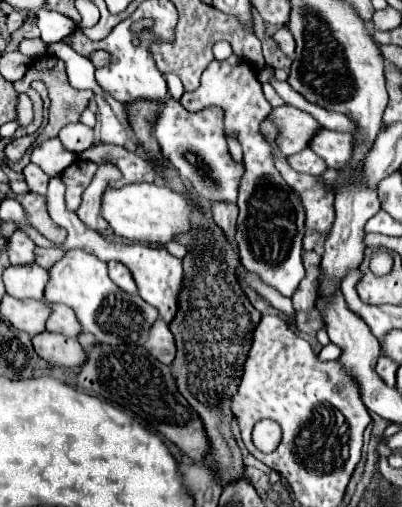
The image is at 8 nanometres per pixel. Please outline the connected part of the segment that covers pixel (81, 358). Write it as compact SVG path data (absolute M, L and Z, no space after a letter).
M44 332L32 338L36 354L52 366L80 368L86 362L86 352L78 340L66 338L62 334Z

